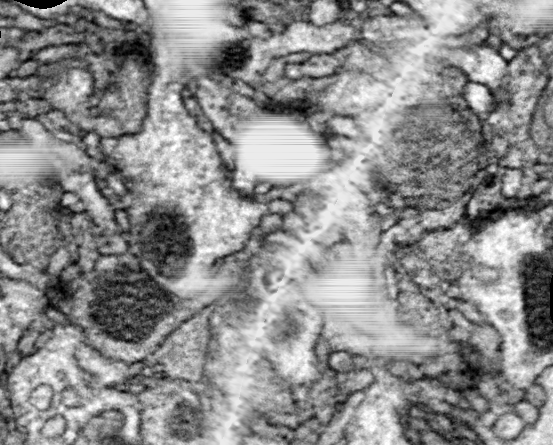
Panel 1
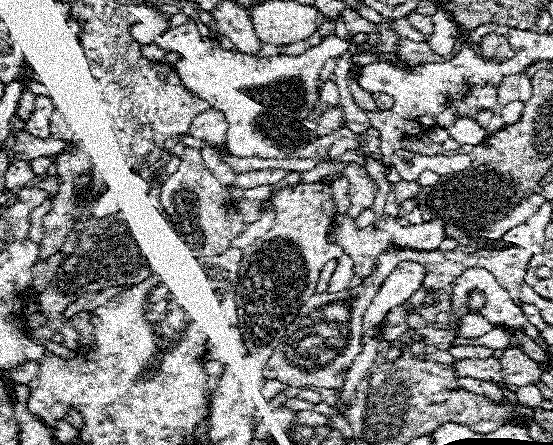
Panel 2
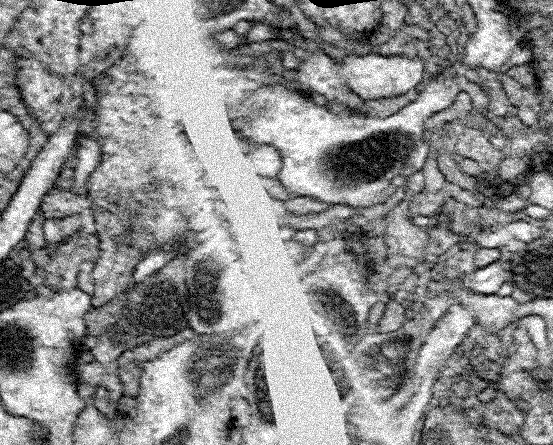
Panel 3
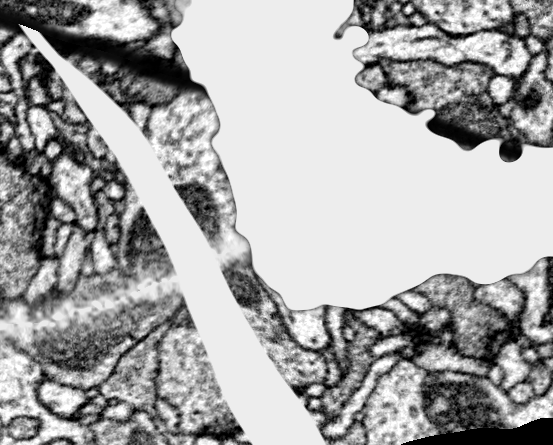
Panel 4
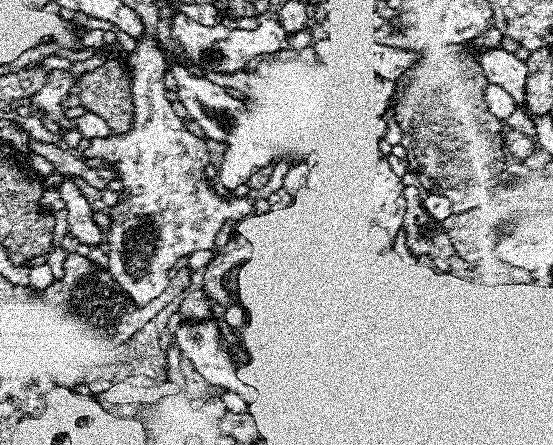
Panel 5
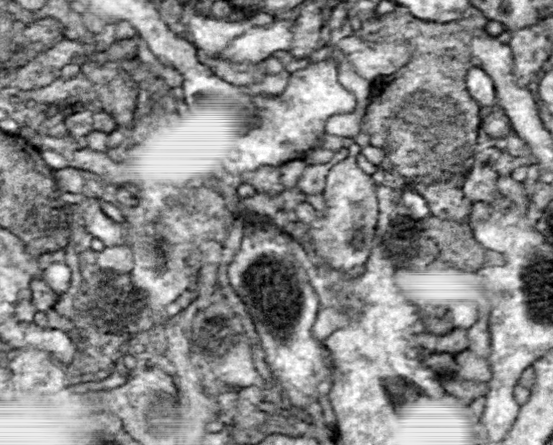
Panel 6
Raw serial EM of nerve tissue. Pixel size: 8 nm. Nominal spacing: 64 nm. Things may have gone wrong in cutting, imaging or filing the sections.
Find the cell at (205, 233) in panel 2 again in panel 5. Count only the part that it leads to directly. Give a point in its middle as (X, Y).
(379, 218)

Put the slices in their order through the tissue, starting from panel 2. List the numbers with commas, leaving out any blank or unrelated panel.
2, 3, 6, 5, 1, 4

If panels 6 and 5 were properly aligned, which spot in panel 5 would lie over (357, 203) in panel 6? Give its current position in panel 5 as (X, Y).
(387, 205)

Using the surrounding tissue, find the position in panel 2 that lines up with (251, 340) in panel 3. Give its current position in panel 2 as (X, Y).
(235, 264)

